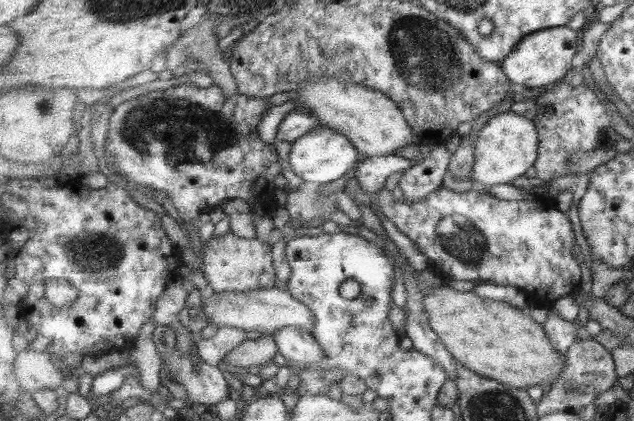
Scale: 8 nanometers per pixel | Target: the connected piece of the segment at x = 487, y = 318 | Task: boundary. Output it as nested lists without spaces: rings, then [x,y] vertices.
[[[441,284],[426,294],[426,309],[434,331],[452,355],[465,368],[481,376],[500,380],[518,389],[558,383],[568,367],[563,356],[549,338],[545,325],[530,317],[529,311],[514,304],[478,296],[473,287]]]

